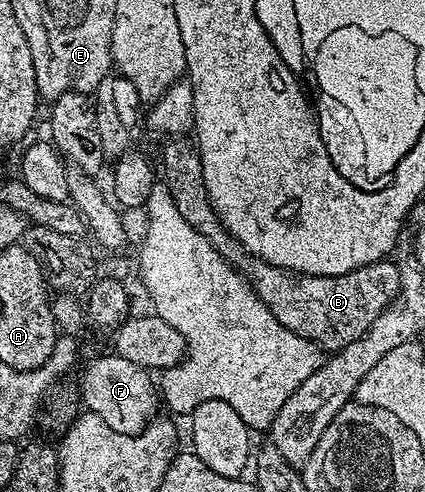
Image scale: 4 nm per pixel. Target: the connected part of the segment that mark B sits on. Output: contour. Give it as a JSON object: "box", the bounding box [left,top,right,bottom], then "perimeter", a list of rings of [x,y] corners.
{"box":[162,139,400,351],"perimeter":[[[170,139],[162,149],[162,165],[166,168],[164,183],[180,207],[180,215],[220,251],[224,260],[230,262],[254,289],[254,294],[272,311],[272,315],[296,335],[314,342],[326,351],[337,351],[348,343],[358,341],[376,323],[376,319],[385,311],[390,302],[398,295],[400,273],[393,260],[387,259],[368,263],[348,275],[331,277],[308,277],[291,273],[267,261],[254,257],[244,246],[231,235],[220,223],[216,211],[206,198],[206,188],[202,182],[202,161],[198,150],[186,139]]]}

